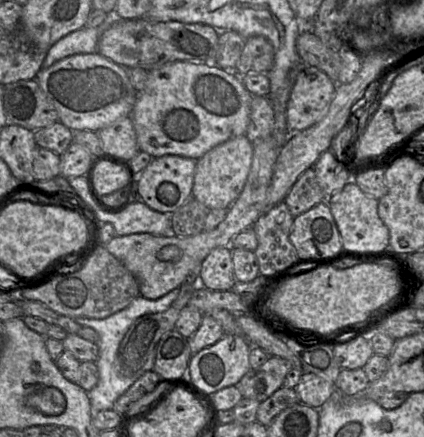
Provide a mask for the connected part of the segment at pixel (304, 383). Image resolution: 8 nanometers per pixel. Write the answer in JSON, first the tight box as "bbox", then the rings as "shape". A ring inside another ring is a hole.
{"bbox":[294,373,337,409],"shape":[[[313,373],[302,374],[294,389],[302,404],[316,409],[319,409],[337,393],[331,382]]]}

